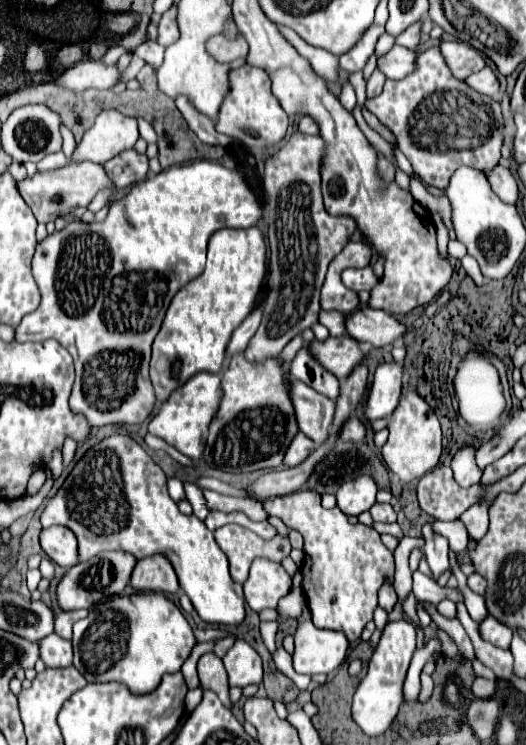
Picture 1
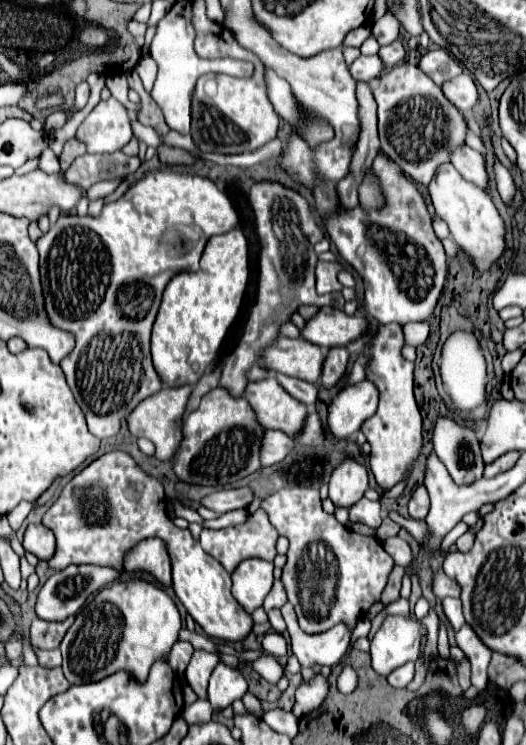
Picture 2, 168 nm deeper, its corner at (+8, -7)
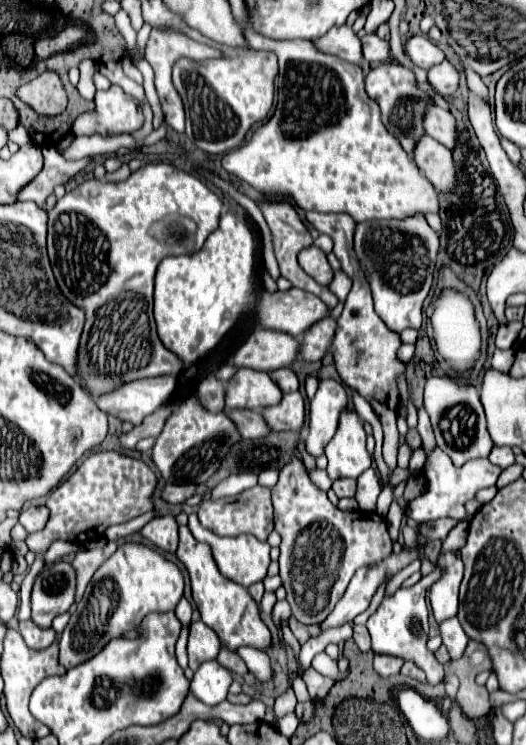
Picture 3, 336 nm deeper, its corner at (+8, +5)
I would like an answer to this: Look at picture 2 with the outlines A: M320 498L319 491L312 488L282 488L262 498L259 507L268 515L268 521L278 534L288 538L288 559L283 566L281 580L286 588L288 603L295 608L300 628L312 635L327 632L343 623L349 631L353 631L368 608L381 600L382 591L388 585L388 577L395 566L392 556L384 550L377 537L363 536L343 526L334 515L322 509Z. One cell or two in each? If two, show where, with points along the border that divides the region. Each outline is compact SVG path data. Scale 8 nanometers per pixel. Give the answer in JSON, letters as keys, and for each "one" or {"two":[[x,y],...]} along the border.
{"A":"one"}

